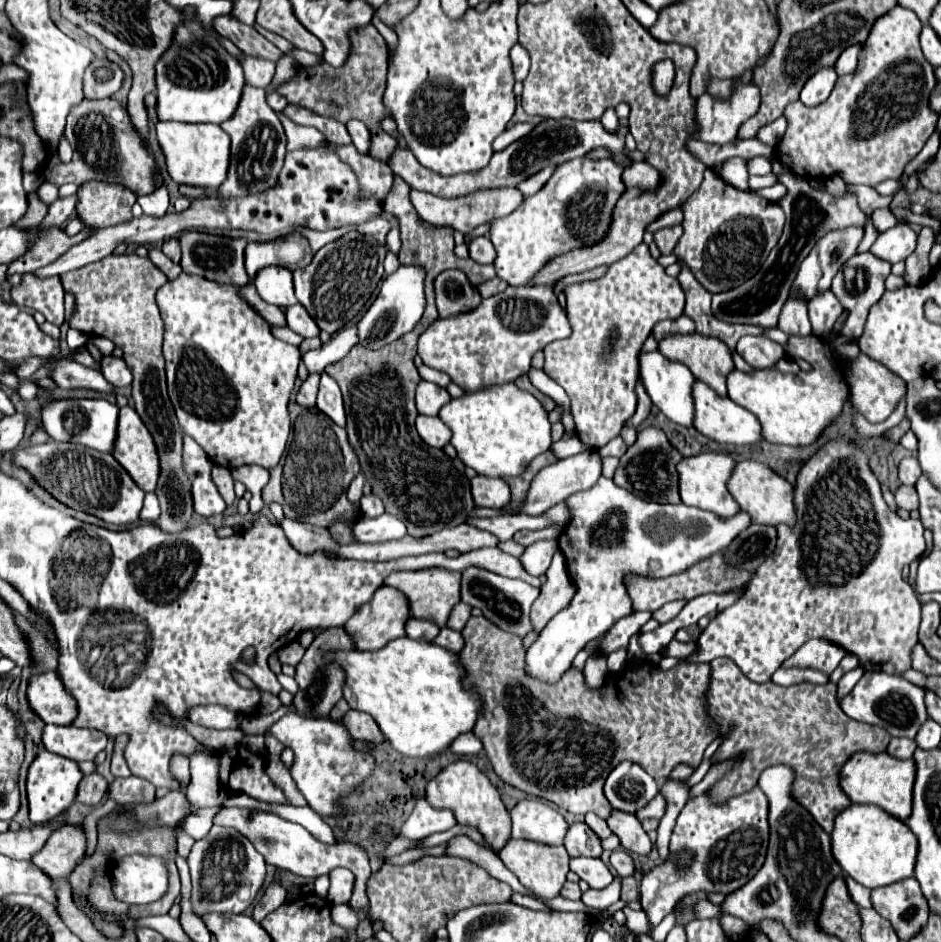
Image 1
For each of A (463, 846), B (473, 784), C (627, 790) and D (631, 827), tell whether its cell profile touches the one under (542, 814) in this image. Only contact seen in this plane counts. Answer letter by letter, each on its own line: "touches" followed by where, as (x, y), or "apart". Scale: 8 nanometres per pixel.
A: apart
B: touches (511, 823)
C: apart
D: apart

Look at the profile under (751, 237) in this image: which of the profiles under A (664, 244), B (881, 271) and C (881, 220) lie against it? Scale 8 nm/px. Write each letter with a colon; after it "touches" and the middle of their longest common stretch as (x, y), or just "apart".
A: touches (679, 239)
B: apart
C: apart

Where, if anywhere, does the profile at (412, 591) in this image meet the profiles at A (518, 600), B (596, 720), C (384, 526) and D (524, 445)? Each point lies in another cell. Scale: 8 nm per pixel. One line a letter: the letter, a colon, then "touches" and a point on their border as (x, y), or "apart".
A: touches (460, 587)
B: touches (451, 611)
C: apart
D: apart

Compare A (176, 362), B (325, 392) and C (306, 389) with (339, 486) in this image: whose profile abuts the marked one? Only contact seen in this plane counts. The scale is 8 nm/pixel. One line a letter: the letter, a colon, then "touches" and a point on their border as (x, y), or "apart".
A: touches (287, 437)
B: touches (330, 418)
C: touches (302, 406)

